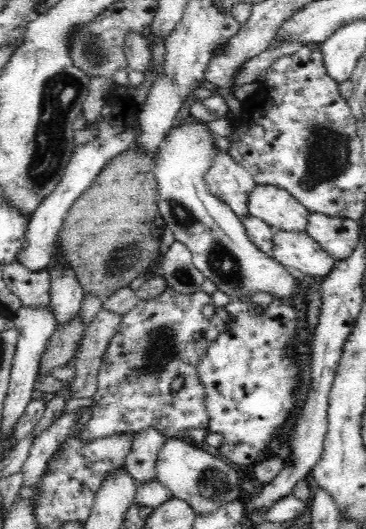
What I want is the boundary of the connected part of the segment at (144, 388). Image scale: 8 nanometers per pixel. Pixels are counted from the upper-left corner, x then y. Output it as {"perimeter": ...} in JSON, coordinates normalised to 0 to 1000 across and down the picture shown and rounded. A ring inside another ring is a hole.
{"perimeter":[[[454,541],[448,550],[415,565],[380,565],[363,582],[336,592],[322,626],[301,641],[265,709],[268,735],[254,747],[249,786],[210,826],[232,837],[284,830],[301,822],[374,817],[421,807],[443,822],[486,824],[503,811],[568,807],[568,771],[557,764],[563,737],[541,718],[541,686],[563,669],[574,647],[598,633],[601,618],[557,603],[549,584],[579,569],[579,556],[549,546],[497,556]],[[489,707],[500,709],[503,728],[486,743],[467,741],[467,724]]]}

